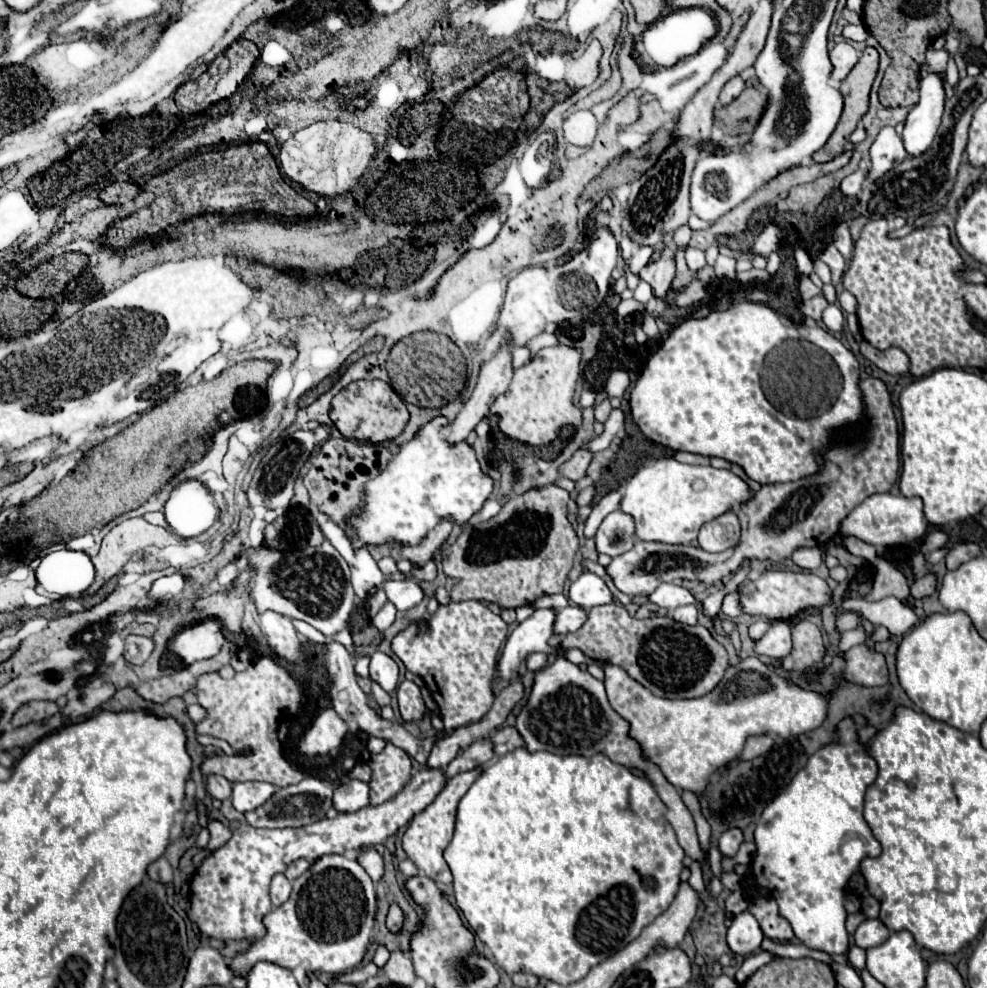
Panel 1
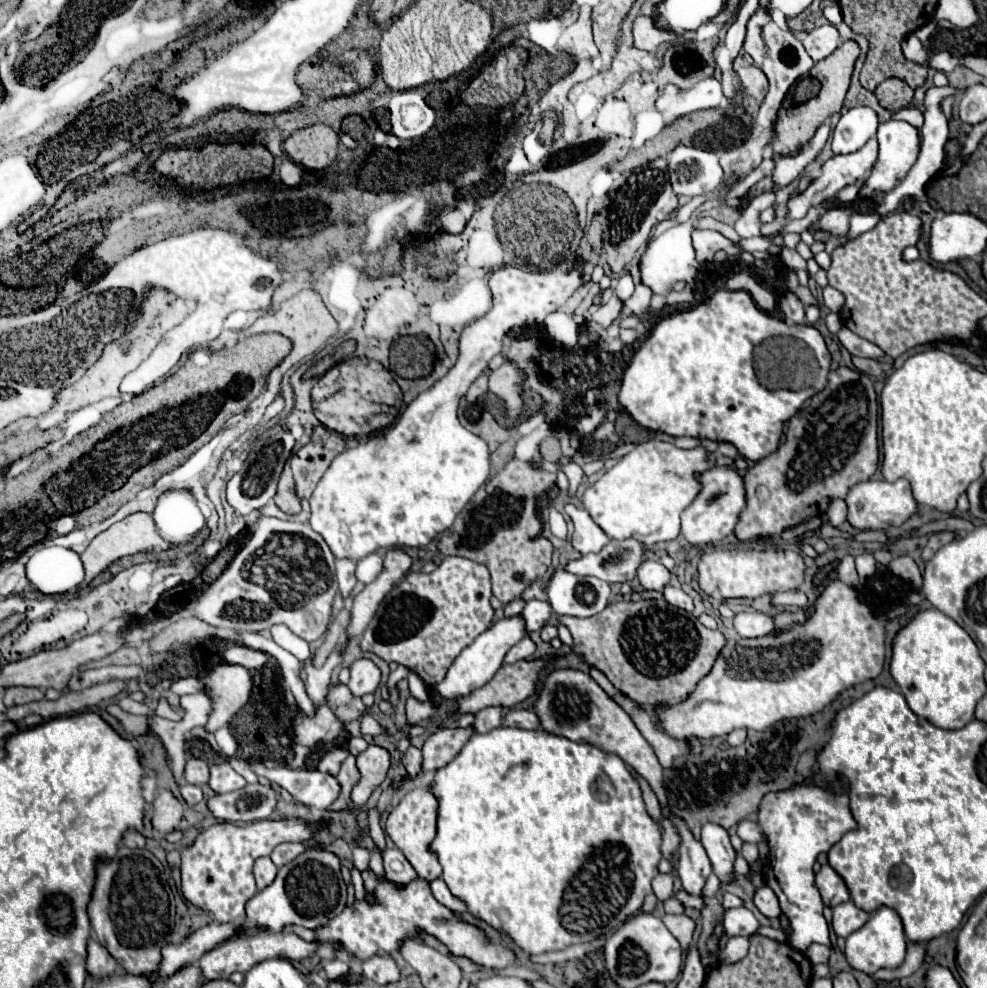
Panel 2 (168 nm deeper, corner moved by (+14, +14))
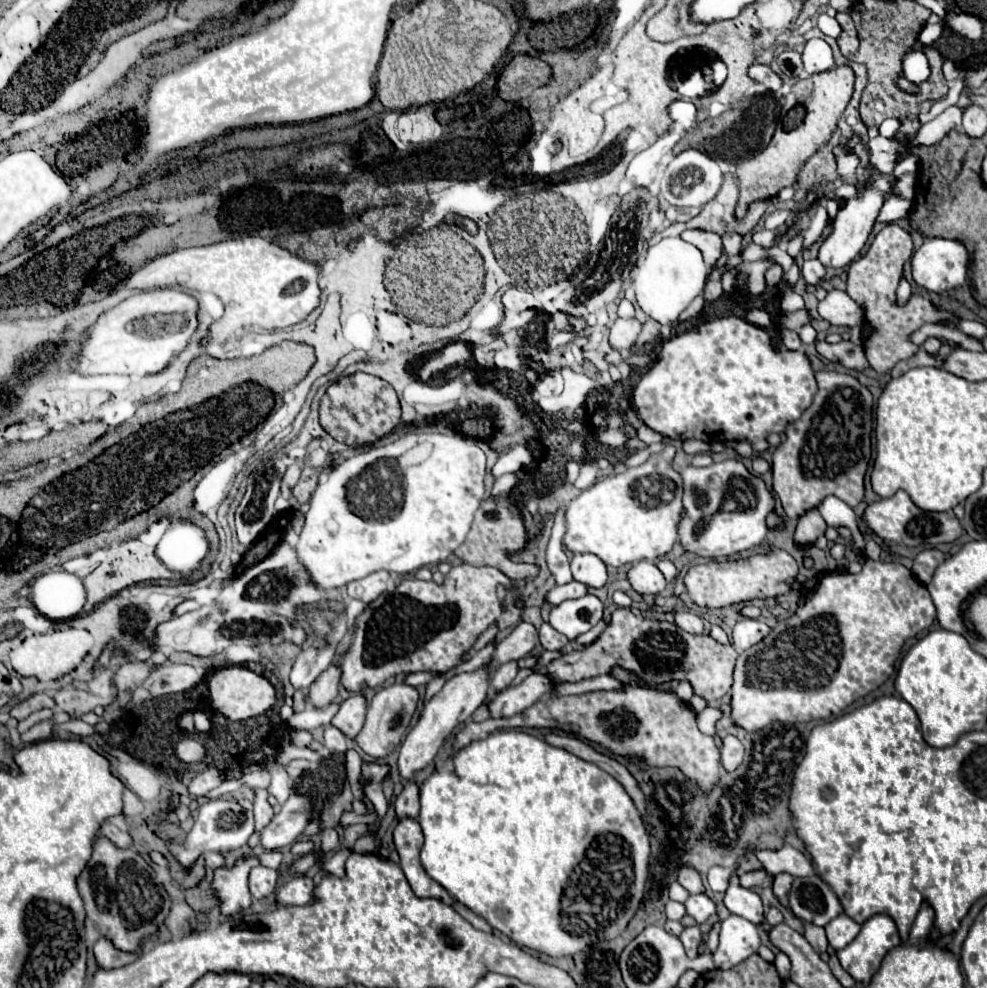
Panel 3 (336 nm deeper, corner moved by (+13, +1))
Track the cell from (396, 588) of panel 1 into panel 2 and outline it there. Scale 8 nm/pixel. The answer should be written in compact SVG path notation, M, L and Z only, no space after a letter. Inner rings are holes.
M369 554L359 560L357 564L357 580L363 584L373 582L383 570L383 556L381 554Z

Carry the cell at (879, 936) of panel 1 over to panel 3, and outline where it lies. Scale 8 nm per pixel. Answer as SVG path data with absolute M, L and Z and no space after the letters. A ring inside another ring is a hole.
M840 913L838 917L834 917L834 919L824 927L824 931L826 931L826 937L828 937L830 947L842 949L842 947L846 947L846 945L858 935L860 925L858 925L854 919L850 919L848 915Z

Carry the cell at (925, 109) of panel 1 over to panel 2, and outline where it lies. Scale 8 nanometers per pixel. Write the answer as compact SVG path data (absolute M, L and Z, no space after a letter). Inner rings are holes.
M887 120L887 122L879 124L877 140L879 140L879 156L877 156L875 166L869 172L869 178L867 178L865 186L861 188L861 194L865 198L869 198L873 204L877 204L877 200L883 194L893 190L905 178L905 174L911 170L911 166L915 164L915 160L919 156L919 130L909 122Z

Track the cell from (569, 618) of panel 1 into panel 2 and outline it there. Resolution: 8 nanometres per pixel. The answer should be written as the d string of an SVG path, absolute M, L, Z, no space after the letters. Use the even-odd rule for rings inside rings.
M529 600L521 614L525 618L527 632L535 632L535 630L541 630L549 622L553 608L549 608L549 602L545 600Z

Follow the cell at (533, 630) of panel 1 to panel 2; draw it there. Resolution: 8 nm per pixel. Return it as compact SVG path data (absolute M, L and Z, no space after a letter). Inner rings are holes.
M521 614L511 616L511 618L501 618L501 620L497 620L495 624L491 624L481 636L477 636L477 640L475 640L471 646L467 646L467 648L459 654L459 658L457 658L457 660L453 662L453 666L449 668L445 680L437 686L439 694L443 696L443 700L463 698L463 696L467 696L471 690L475 690L475 688L483 686L485 682L489 682L489 680L495 676L495 672L501 668L503 658L505 658L505 654L509 652L509 648L511 648L513 644L517 644L521 638L525 638L525 636L529 636L529 634L525 632L525 620L521 620Z

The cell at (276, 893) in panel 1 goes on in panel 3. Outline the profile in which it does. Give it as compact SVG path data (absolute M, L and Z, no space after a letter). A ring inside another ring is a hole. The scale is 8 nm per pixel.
M262 865L250 869L248 885L250 885L252 897L256 897L256 899L264 899L264 897L272 895L274 889L277 888L277 882L278 873L274 869Z

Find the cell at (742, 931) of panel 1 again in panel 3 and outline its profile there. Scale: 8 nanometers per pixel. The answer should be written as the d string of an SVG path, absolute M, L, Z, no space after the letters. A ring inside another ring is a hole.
M730 915L720 923L720 943L714 953L714 963L718 969L730 969L756 953L758 947L758 927L744 917Z

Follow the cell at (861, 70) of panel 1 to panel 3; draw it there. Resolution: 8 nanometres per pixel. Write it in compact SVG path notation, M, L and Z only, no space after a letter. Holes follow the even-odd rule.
M834 67L830 71L804 77L792 87L790 95L786 97L784 109L790 111L792 103L794 103L794 107L804 107L804 111L806 111L804 119L792 131L776 129L770 145L760 155L746 159L744 163L738 165L740 197L736 203L736 219L742 219L746 215L746 209L750 203L766 201L766 199L778 195L784 187L790 187L792 183L796 183L796 177L798 177L800 169L804 167L804 163L812 155L816 155L830 141L832 133L836 131L836 123L840 119L840 113L846 109L846 105L852 97L852 89L854 89L854 73L850 67Z

